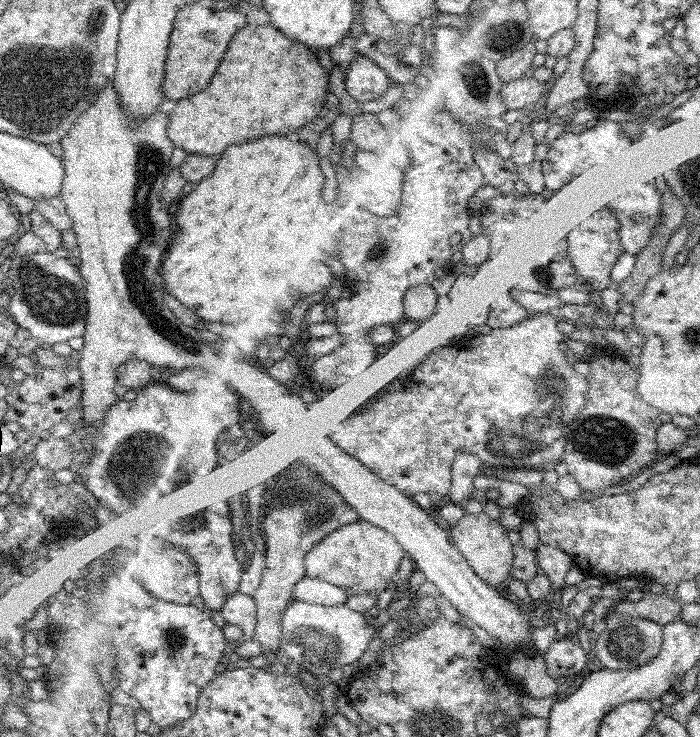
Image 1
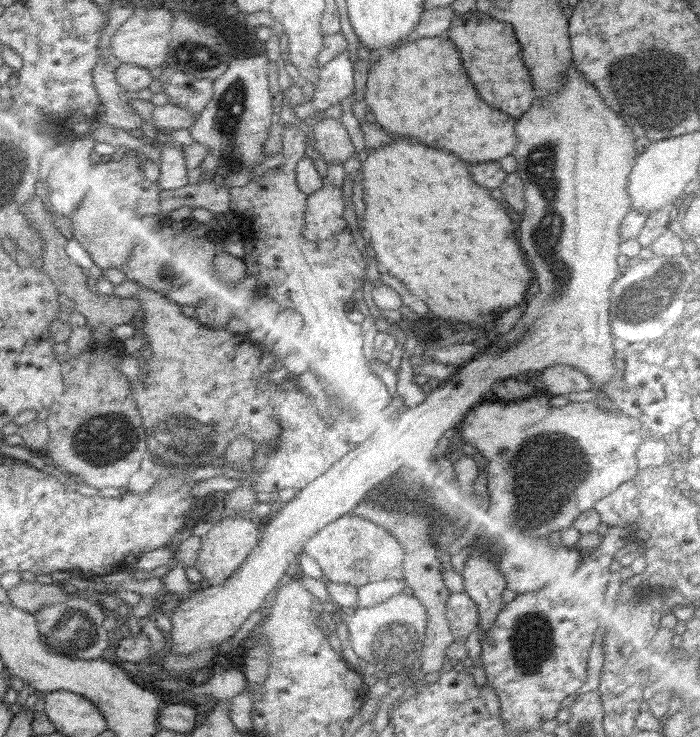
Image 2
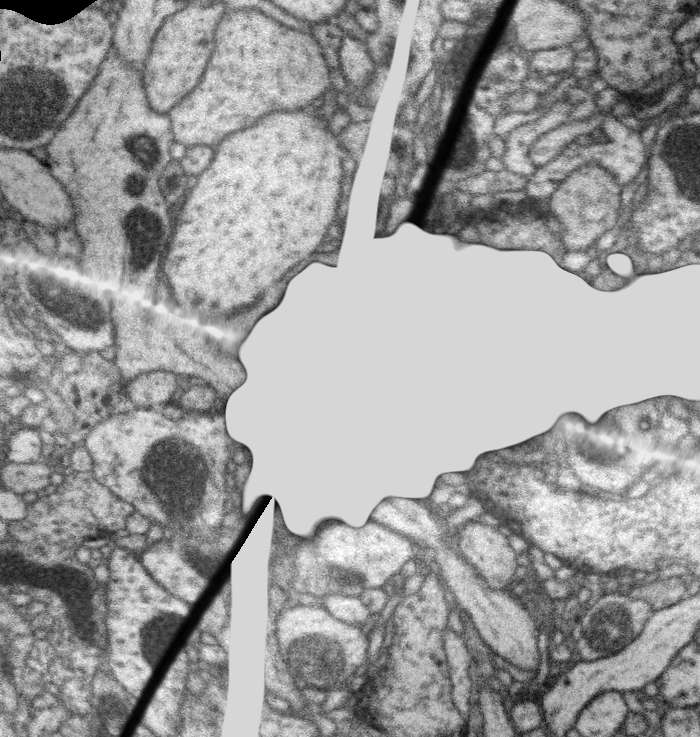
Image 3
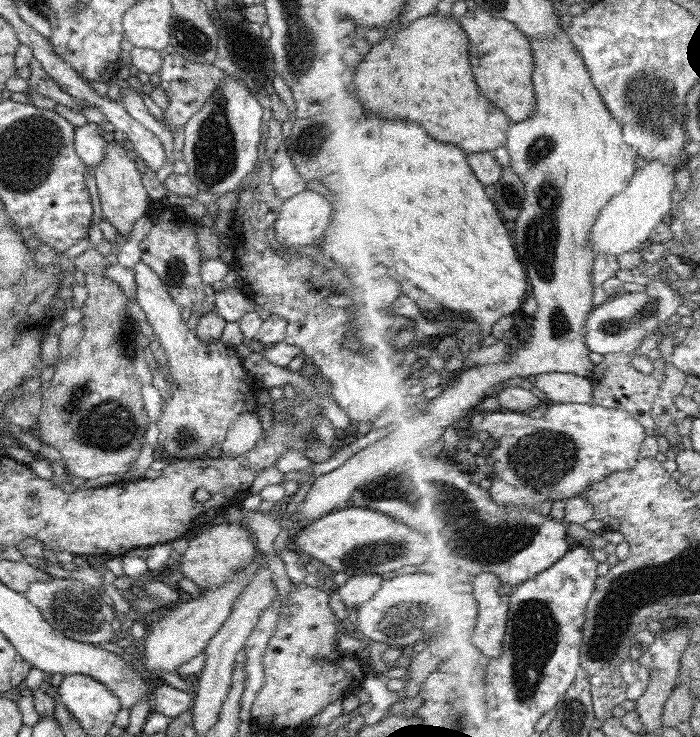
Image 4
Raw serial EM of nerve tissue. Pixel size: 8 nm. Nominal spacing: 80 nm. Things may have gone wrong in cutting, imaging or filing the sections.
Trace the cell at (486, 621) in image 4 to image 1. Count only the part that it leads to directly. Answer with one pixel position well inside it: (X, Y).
(151, 459)

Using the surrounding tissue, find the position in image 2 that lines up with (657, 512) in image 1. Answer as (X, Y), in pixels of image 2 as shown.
(49, 513)

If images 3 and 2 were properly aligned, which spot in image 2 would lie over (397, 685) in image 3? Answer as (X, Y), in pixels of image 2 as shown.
(329, 678)

